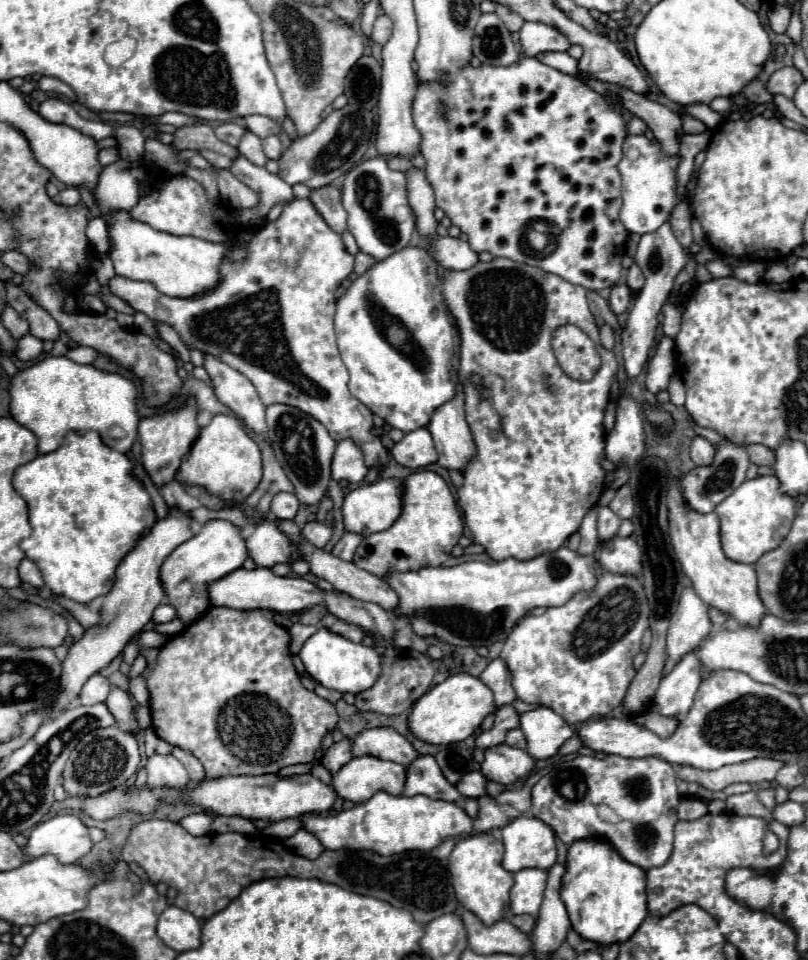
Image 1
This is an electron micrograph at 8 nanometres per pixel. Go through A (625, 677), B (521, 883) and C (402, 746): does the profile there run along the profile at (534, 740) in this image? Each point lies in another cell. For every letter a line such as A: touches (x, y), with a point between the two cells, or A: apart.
A: touches (557, 713)
B: apart
C: apart

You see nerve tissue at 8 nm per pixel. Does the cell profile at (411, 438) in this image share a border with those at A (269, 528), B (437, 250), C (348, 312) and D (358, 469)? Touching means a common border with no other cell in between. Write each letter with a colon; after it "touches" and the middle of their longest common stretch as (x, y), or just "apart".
A: apart
B: apart
C: touches (414, 429)
D: apart

